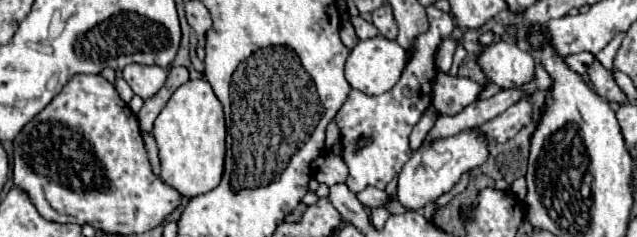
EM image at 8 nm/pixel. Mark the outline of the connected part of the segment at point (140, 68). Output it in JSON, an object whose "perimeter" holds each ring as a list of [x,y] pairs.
{"perimeter":[[[131,63],[123,69],[123,79],[129,83],[129,87],[133,89],[135,95],[149,99],[165,85],[167,71],[157,67],[157,65]]]}

